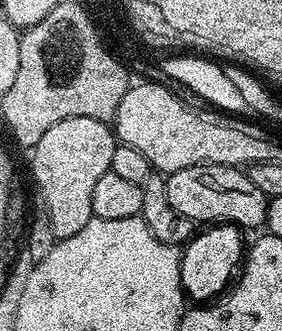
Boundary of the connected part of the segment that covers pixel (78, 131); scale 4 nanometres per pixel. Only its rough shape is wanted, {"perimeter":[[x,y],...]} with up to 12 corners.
{"perimeter":[[108,122],[53,123],[30,150],[57,239],[95,216],[117,138]]}

